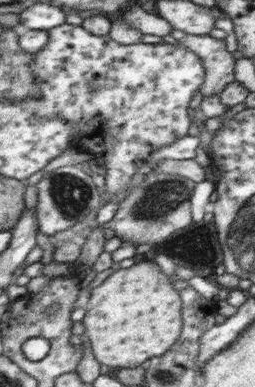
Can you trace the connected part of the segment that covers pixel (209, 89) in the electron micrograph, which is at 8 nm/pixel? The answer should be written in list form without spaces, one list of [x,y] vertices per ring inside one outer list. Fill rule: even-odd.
[[[173,29],[170,35],[202,58],[206,66],[206,79],[200,91],[203,96],[221,95],[234,81],[234,59],[232,53],[226,49],[226,41],[214,39],[210,35],[191,35],[177,29]]]

